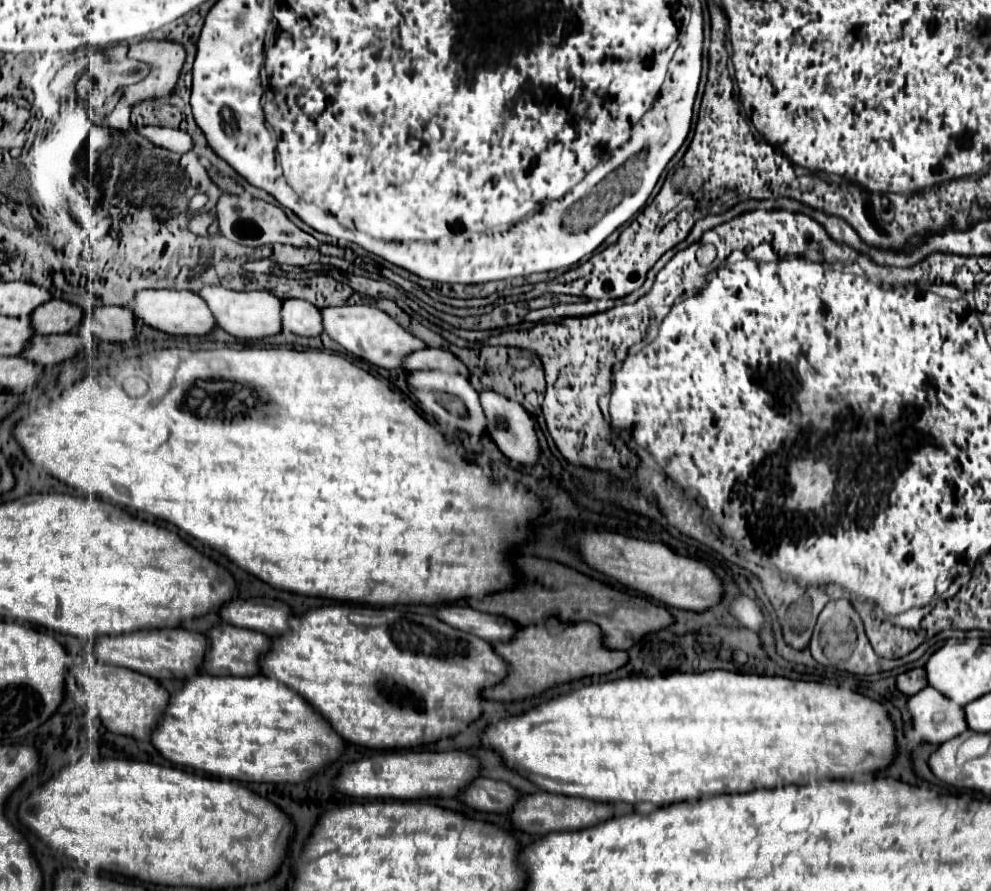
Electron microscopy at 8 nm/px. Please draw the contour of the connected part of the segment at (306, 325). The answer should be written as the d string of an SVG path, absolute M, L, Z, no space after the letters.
M285 299L281 303L281 321L283 333L317 337L323 331L319 309L311 303L305 303L303 299Z

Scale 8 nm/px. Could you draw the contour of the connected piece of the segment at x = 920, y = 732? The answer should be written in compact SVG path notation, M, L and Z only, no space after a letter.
M931 687L909 697L907 711L913 719L917 741L941 745L967 731L963 709Z

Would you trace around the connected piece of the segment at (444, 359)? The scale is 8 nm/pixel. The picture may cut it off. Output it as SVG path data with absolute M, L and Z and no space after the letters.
M425 347L421 351L405 355L401 369L405 373L421 371L421 369L439 369L439 371L451 371L451 373L467 375L467 367L455 355L451 355L449 351L431 349L431 347Z

